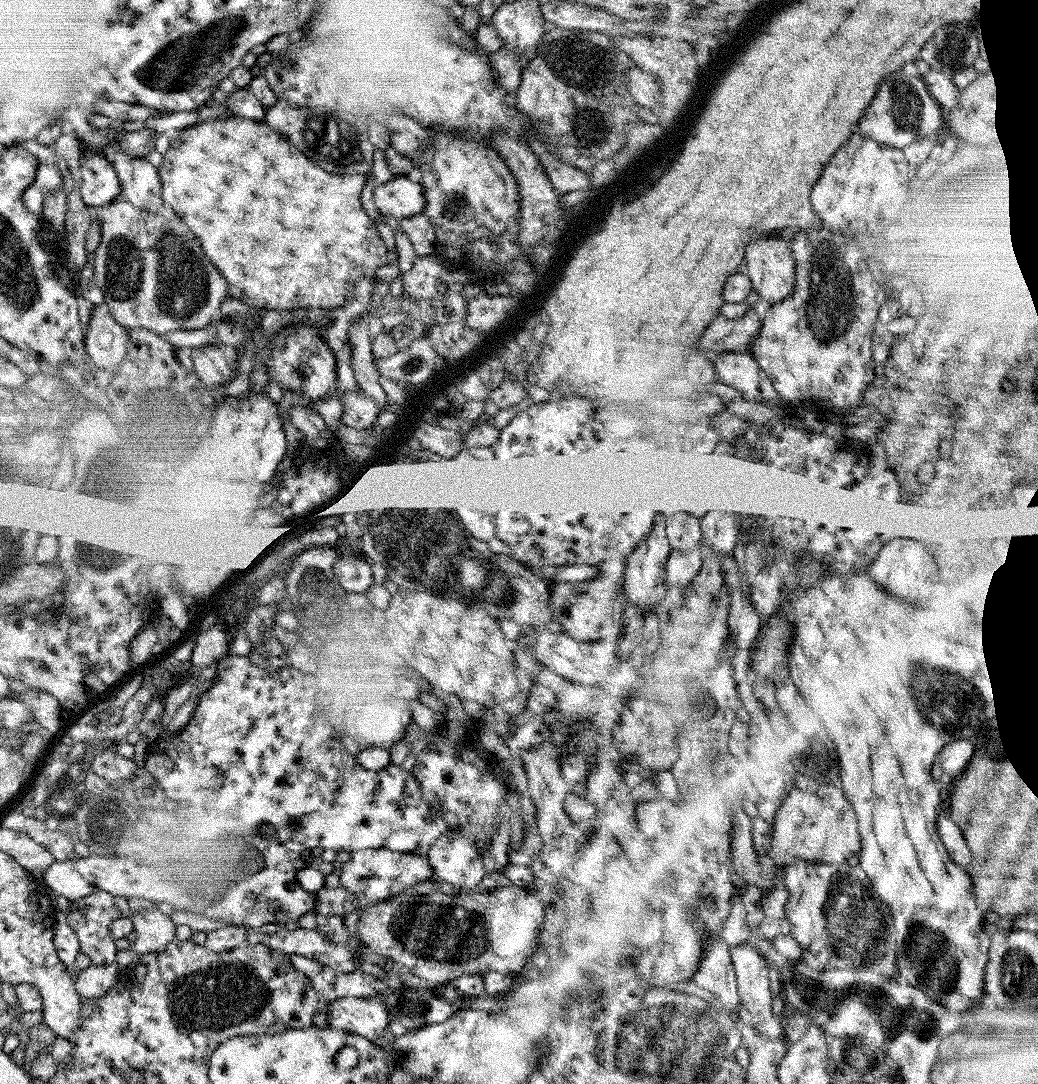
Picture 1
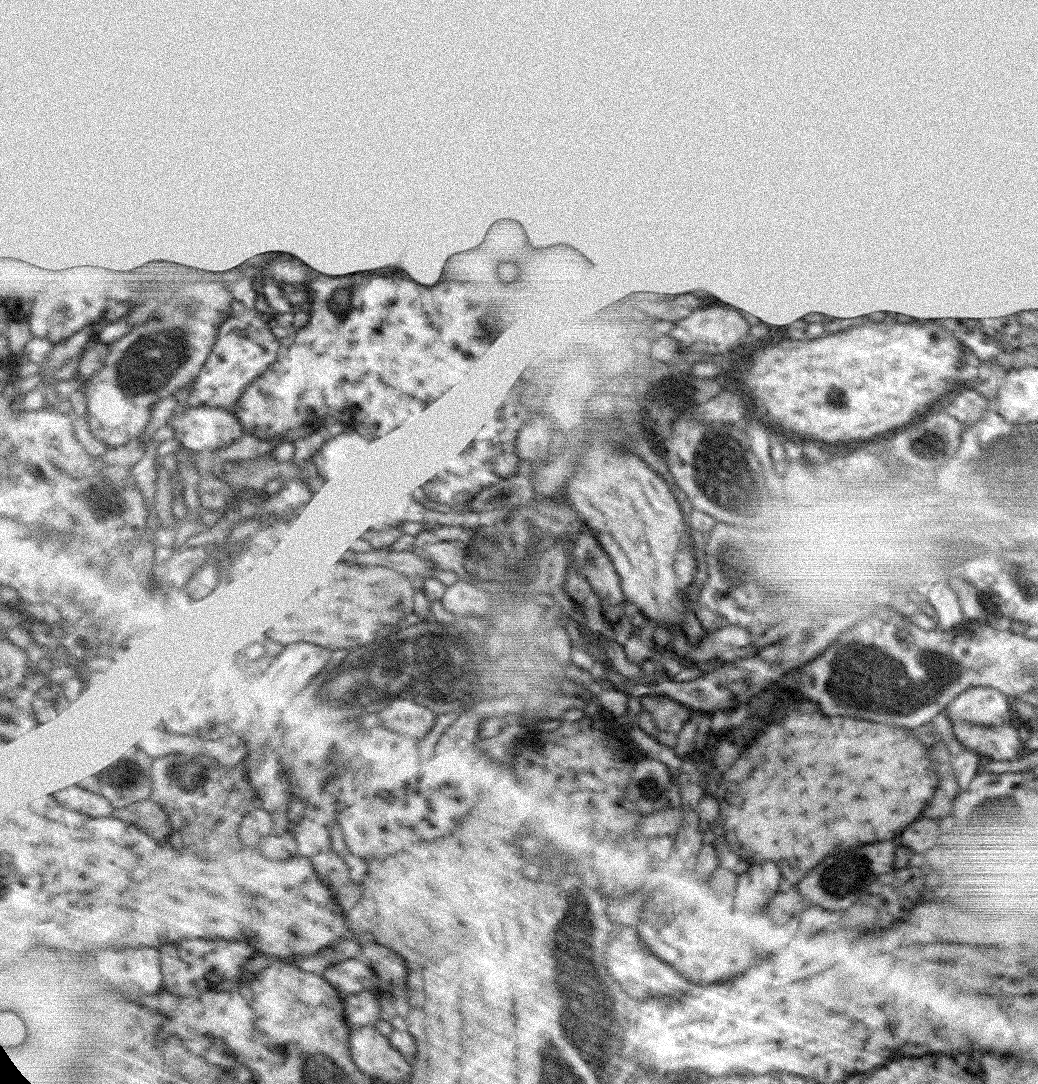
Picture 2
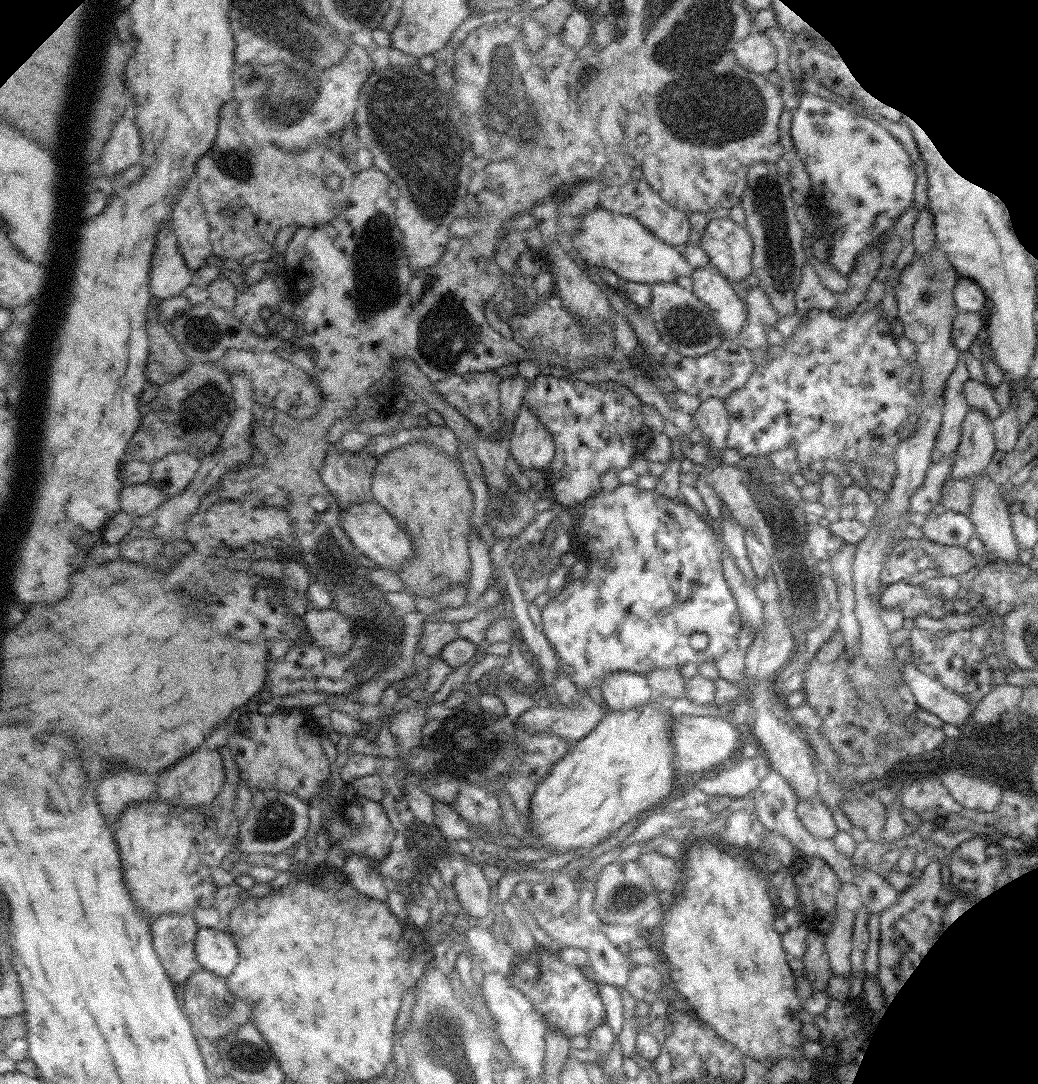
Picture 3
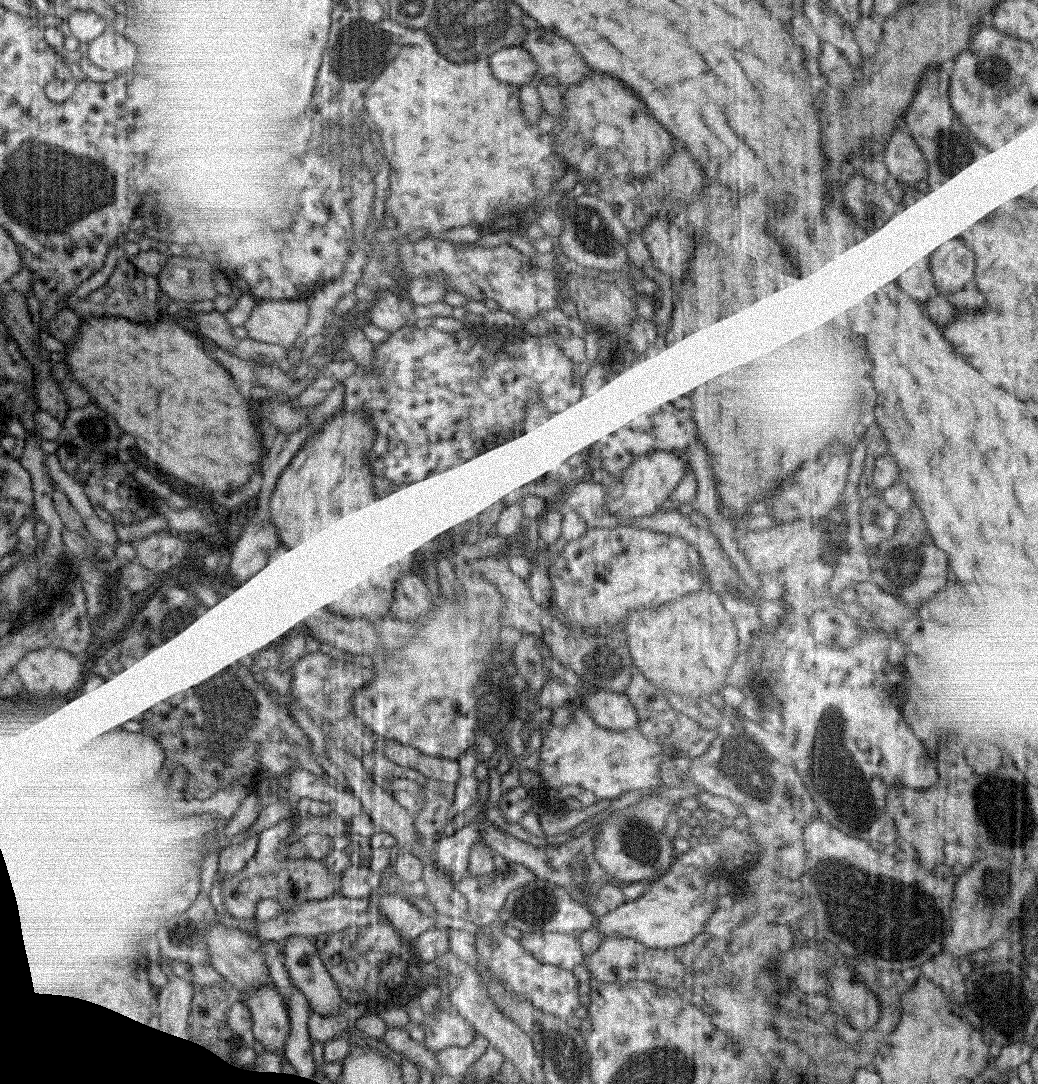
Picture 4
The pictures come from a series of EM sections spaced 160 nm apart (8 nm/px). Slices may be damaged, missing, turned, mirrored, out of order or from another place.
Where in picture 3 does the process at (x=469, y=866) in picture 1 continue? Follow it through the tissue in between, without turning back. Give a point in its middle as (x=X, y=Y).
(x=532, y=445)

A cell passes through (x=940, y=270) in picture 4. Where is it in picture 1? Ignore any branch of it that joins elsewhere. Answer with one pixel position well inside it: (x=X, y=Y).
(x=772, y=265)

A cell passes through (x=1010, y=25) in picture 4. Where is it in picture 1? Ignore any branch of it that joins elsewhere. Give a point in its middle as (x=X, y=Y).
(x=904, y=110)

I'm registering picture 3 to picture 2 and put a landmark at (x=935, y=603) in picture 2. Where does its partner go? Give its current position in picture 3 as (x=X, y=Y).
(x=527, y=1078)

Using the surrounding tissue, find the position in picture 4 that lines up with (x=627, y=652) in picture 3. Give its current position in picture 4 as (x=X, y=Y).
(x=430, y=622)

